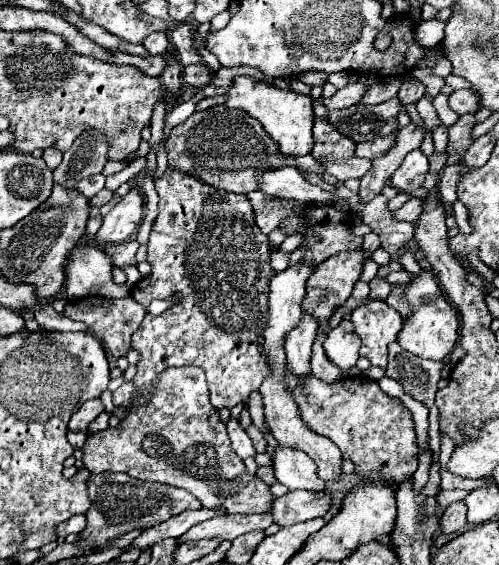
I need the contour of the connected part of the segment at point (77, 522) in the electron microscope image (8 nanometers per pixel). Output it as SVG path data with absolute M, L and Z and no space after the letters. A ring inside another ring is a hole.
M74 515L72 519L64 521L58 525L58 537L66 537L66 535L72 535L72 533L80 533L82 529L86 527L86 517L84 515Z

